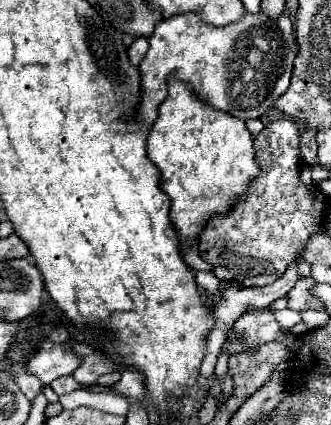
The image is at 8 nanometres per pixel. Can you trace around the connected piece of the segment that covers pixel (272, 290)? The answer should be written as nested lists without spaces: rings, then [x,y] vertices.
[[[290,264],[290,268],[288,268],[274,284],[268,284],[268,286],[262,286],[262,288],[230,286],[230,288],[226,288],[226,290],[222,292],[222,296],[216,300],[216,306],[210,310],[210,314],[214,316],[214,326],[212,326],[212,330],[210,330],[210,334],[208,334],[208,348],[206,348],[206,354],[204,354],[202,364],[200,364],[200,388],[202,388],[204,384],[208,384],[208,380],[206,380],[202,374],[212,374],[212,372],[214,372],[216,358],[218,358],[218,354],[220,354],[220,350],[222,350],[222,344],[224,344],[224,340],[226,340],[226,336],[228,336],[228,330],[234,326],[234,322],[236,322],[244,312],[248,312],[248,308],[266,308],[266,306],[270,306],[274,300],[286,296],[286,294],[294,288],[294,284],[296,284],[298,278],[300,278],[300,276],[298,276],[298,272],[296,272],[296,264]]]

